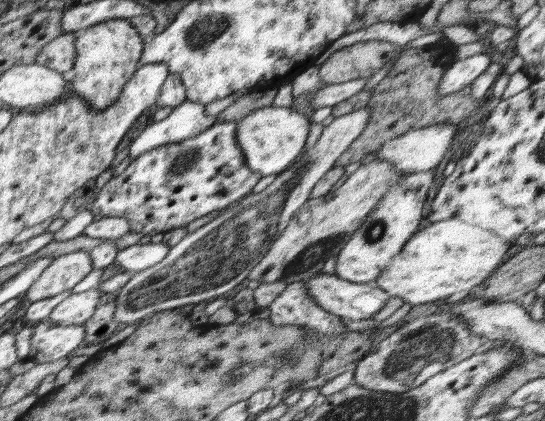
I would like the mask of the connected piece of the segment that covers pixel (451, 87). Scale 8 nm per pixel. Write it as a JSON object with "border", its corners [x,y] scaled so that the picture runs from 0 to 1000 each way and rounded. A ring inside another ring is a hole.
{"border":[[[883,126],[857,140],[835,143],[820,164],[818,178],[807,188],[804,209],[806,228],[817,228],[842,216],[850,204],[864,202],[897,154],[914,135]]]}

